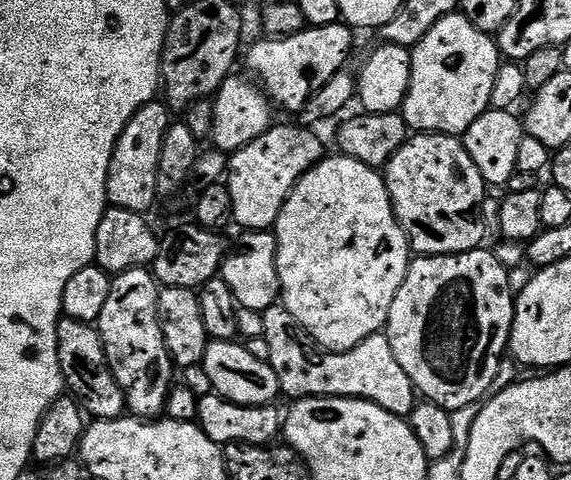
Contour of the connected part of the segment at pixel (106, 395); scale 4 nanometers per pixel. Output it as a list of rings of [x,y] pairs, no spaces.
[[[70,317],[60,320],[57,326],[57,353],[60,354],[62,379],[87,415],[97,420],[116,420],[125,415],[126,396],[111,374],[102,339],[93,325]]]

